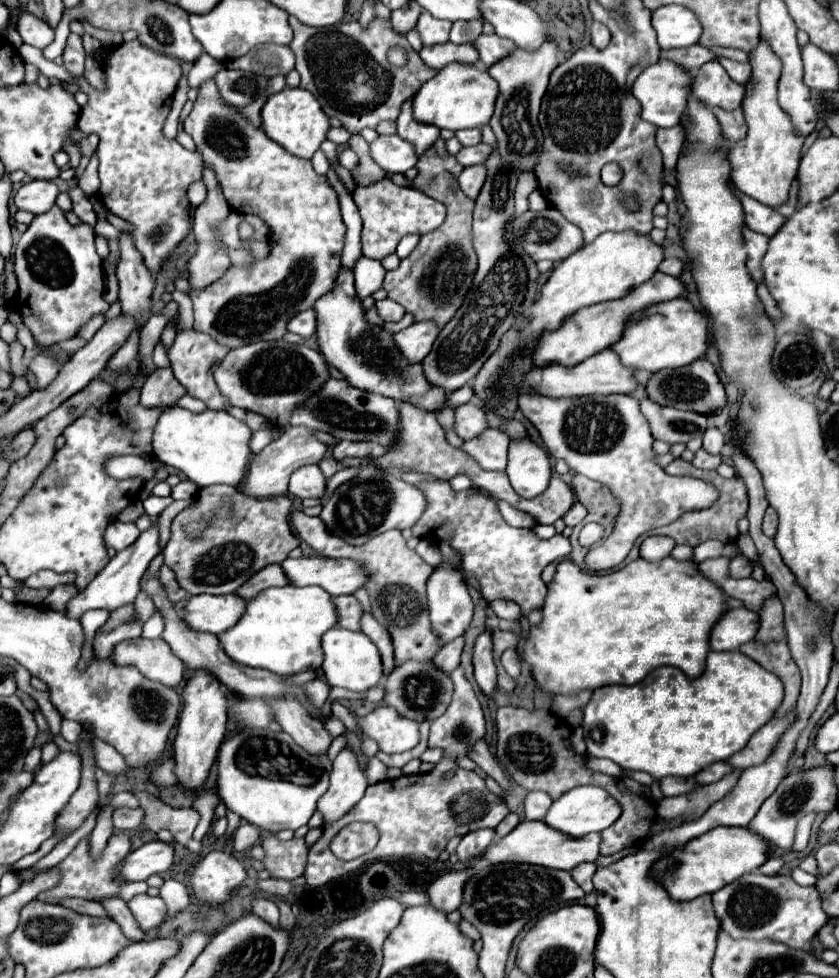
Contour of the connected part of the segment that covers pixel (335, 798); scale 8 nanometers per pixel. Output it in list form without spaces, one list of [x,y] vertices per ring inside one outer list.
[[[346,747],[338,753],[332,763],[330,787],[320,797],[318,809],[324,815],[324,823],[332,823],[348,813],[362,797],[368,787],[368,777],[358,763],[356,753]]]

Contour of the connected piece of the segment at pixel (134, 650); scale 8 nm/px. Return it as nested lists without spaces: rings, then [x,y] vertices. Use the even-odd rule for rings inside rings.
[[[128,639],[114,647],[114,663],[136,665],[138,671],[164,685],[180,685],[184,679],[184,661],[176,659],[170,645],[164,639]]]

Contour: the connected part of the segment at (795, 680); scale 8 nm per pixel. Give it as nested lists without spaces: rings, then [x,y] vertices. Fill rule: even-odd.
[[[758,641],[746,643],[744,647],[740,647],[740,651],[748,657],[752,657],[756,663],[760,663],[764,669],[772,671],[774,675],[778,675],[784,681],[784,703],[778,709],[776,717],[786,715],[788,709],[792,709],[796,705],[798,693],[800,693],[800,671],[794,663],[794,659],[790,657],[788,651],[788,643],[780,641],[780,643],[768,643],[768,645],[760,645]]]

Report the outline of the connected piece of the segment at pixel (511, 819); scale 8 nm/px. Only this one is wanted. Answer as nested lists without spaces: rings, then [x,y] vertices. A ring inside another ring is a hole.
[[[508,813],[508,815],[500,821],[500,825],[496,827],[496,837],[504,837],[504,835],[510,833],[518,823],[520,823],[520,817],[518,817],[516,813]]]

